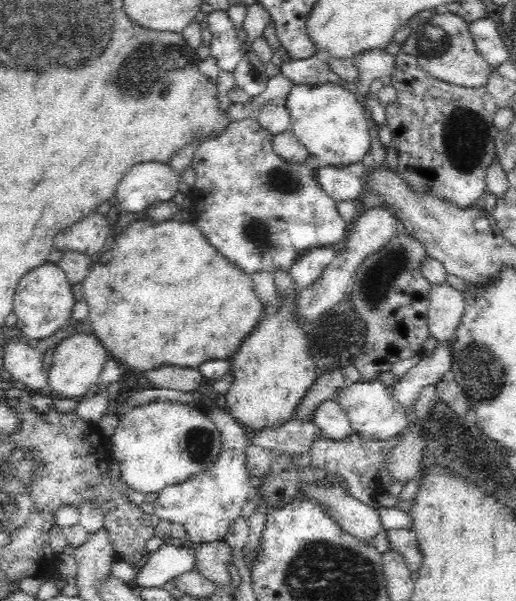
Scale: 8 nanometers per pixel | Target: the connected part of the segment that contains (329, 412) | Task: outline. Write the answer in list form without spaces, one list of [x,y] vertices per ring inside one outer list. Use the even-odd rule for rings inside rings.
[[[335,399],[321,404],[312,415],[312,422],[319,429],[321,437],[340,441],[351,433],[355,433],[351,428],[347,413],[339,407]]]

